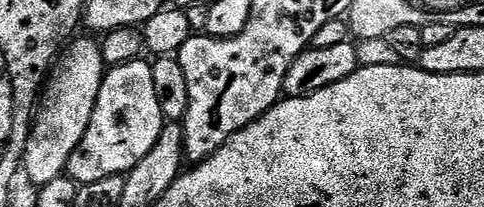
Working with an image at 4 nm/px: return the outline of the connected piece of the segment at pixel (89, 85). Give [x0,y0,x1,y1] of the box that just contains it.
[21,36,105,186]

